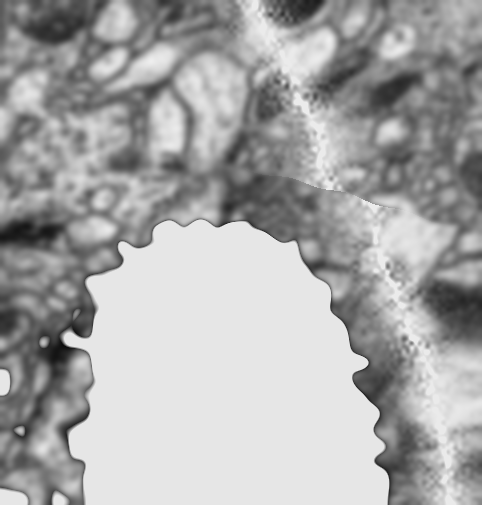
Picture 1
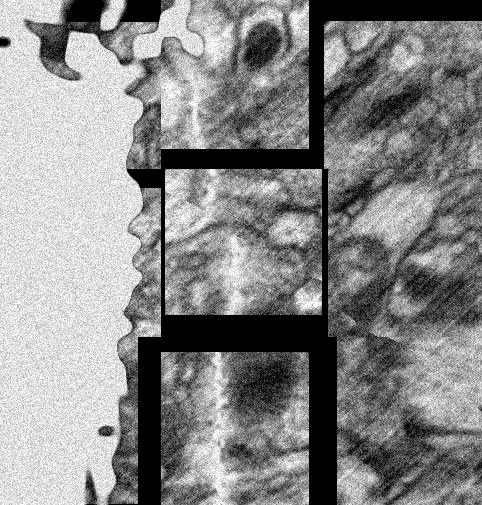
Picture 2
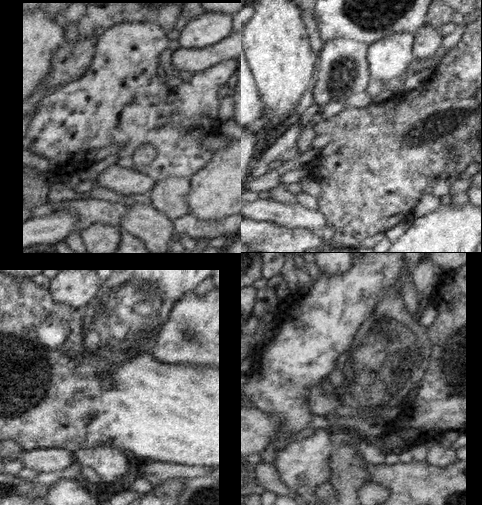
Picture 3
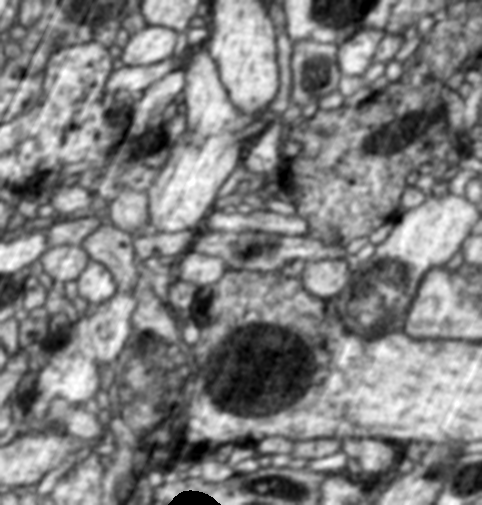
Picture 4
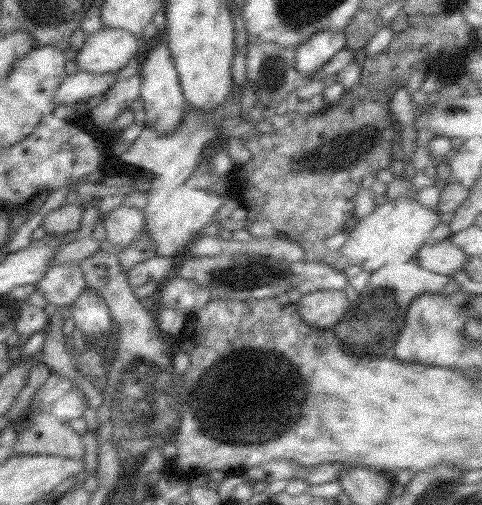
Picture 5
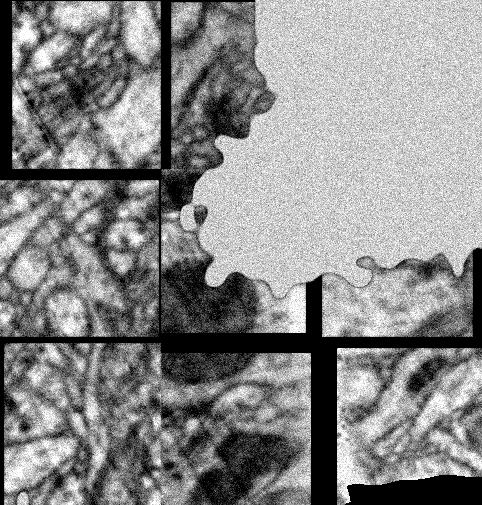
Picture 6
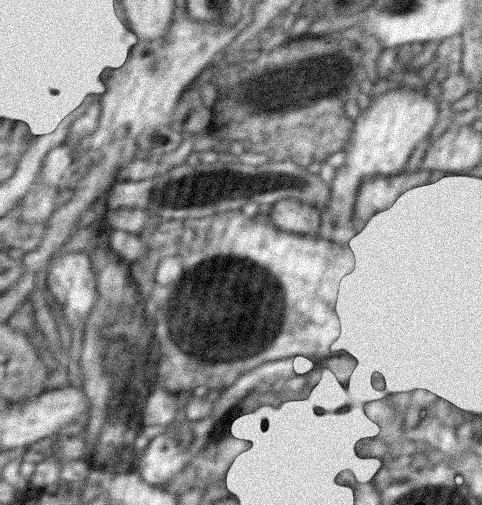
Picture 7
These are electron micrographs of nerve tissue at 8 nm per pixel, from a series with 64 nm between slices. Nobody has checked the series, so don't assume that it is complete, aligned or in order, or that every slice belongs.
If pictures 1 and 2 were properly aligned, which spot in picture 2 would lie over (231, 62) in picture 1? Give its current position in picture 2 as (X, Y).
(218, 13)

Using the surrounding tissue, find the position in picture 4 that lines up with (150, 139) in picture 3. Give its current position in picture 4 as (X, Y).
(101, 160)

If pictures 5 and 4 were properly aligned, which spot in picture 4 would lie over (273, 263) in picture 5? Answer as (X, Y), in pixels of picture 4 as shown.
(280, 236)

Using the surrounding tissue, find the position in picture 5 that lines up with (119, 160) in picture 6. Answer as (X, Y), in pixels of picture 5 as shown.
(165, 228)

